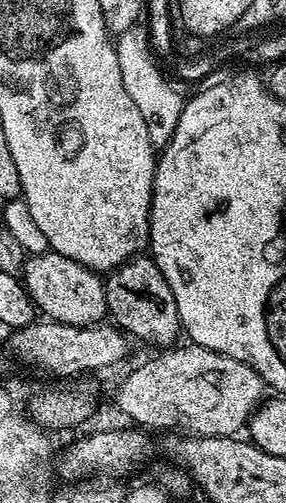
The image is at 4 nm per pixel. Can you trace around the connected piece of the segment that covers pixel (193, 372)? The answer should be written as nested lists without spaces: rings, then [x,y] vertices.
[[[193,343],[166,347],[159,357],[134,369],[118,385],[118,394],[112,397],[113,404],[129,414],[135,426],[146,431],[154,429],[183,429],[181,432],[195,437],[232,437],[247,428],[250,416],[258,410],[268,393],[268,386],[240,359],[232,359],[223,353],[205,349]]]

